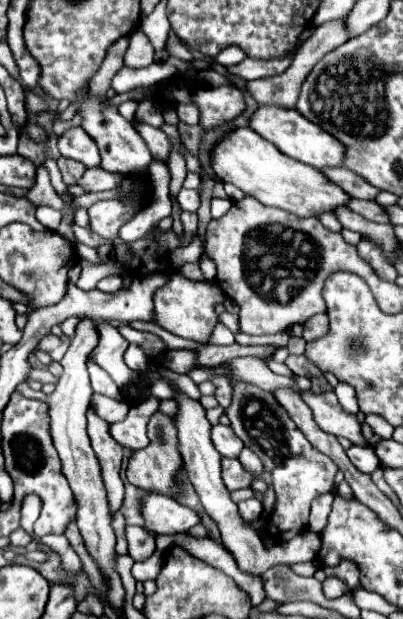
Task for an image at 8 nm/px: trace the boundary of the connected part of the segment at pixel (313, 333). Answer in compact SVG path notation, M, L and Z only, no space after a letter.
M316 314L308 322L304 322L302 338L306 342L310 342L310 340L316 340L316 338L324 336L326 332L328 332L328 316L326 314Z

